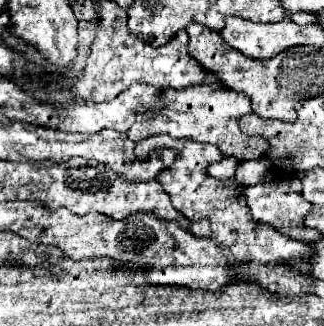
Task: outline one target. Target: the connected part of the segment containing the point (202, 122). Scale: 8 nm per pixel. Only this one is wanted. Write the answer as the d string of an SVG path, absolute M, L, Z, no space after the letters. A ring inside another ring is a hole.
M197 84L197 86L187 86L183 90L165 88L161 90L159 102L161 108L147 106L137 110L137 120L127 132L127 136L133 142L139 142L155 134L169 134L171 138L191 138L195 142L215 144L223 152L223 156L235 156L239 162L261 158L267 154L267 140L259 136L245 136L237 126L239 116L251 114L251 102L241 92L231 92L209 84ZM149 110L153 112L151 118L145 116L145 112Z

